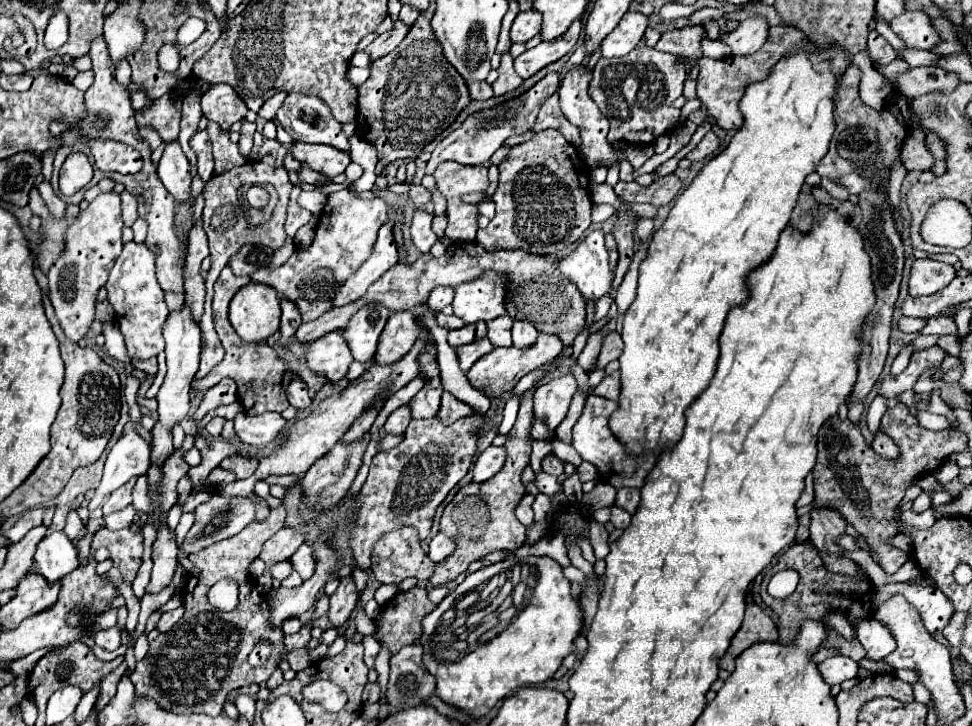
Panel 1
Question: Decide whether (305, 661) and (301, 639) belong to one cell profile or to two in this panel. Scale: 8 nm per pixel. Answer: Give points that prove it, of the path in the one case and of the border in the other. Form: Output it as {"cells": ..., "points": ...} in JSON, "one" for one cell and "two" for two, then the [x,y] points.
{"cells":"two","points":[[285,657],[288,654],[291,654],[293,651],[306,647]]}

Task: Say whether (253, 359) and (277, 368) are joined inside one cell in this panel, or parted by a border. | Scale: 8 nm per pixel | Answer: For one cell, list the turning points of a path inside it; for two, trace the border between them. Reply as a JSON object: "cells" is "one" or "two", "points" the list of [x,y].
{"cells":"one","points":[[264,364]]}

